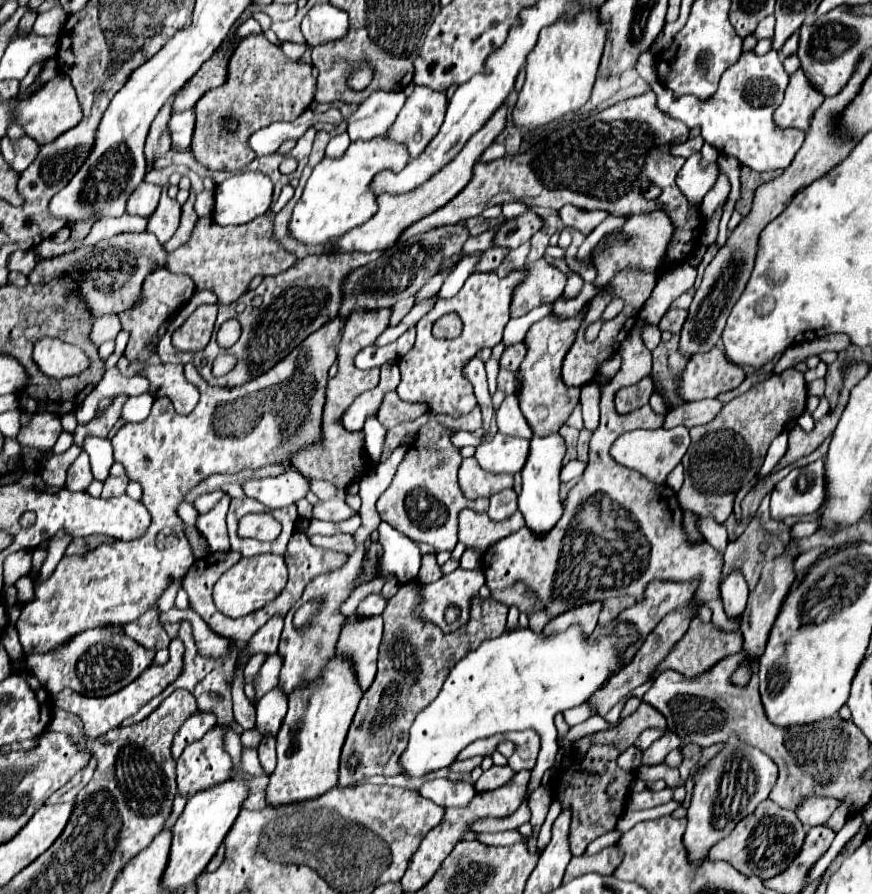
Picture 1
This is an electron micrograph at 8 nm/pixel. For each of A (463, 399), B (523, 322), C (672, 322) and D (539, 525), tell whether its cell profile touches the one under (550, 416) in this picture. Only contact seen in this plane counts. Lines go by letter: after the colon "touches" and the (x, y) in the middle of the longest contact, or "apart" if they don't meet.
A: apart
B: touches (534, 323)
C: apart
D: touches (545, 435)

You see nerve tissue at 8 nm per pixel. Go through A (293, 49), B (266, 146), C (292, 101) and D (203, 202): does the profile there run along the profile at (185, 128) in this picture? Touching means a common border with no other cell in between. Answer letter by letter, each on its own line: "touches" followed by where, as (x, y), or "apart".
A: apart
B: apart
C: touches (193, 128)
D: apart

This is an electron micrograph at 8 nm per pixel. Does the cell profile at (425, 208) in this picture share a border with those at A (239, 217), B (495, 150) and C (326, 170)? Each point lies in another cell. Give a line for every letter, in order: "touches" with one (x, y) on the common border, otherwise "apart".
A: apart
B: touches (483, 150)
C: touches (358, 225)

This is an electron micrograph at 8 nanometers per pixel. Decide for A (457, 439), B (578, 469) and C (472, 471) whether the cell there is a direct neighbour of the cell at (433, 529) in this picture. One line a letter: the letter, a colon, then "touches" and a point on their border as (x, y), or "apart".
A: touches (452, 442)
B: apart
C: touches (474, 499)

